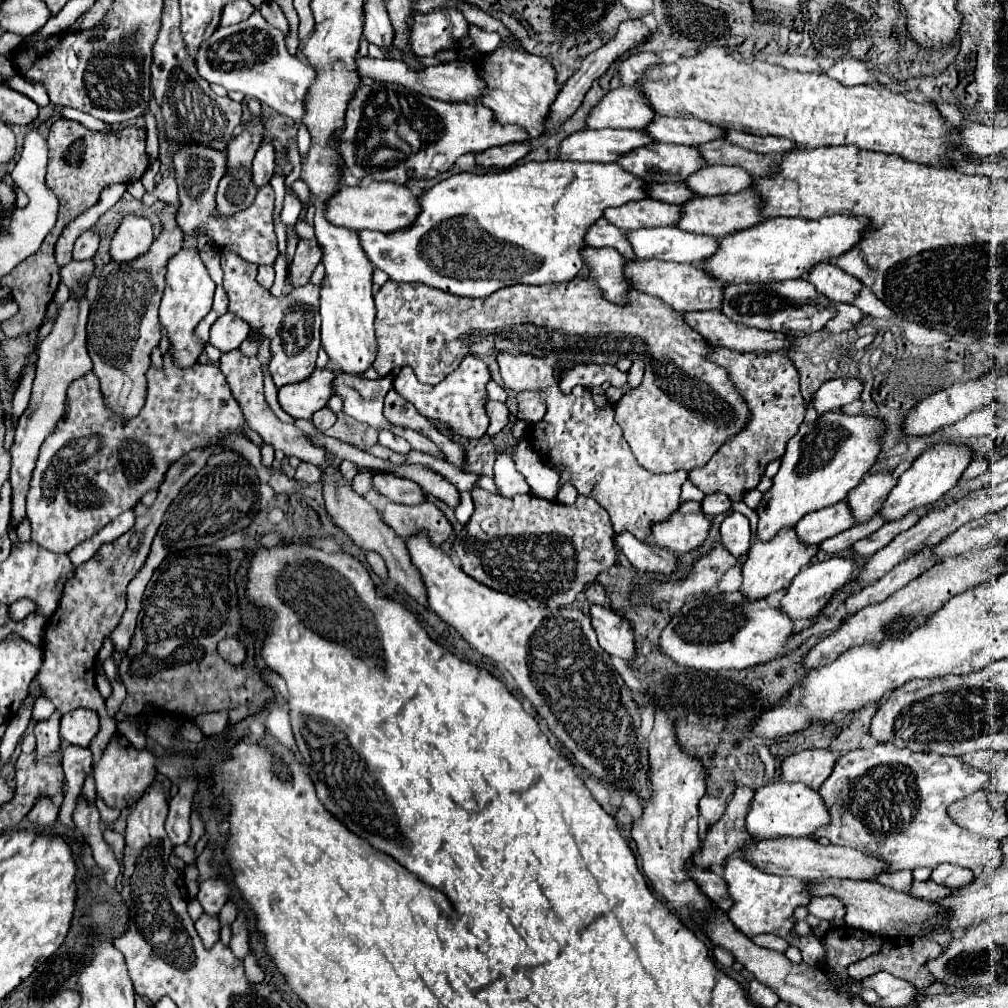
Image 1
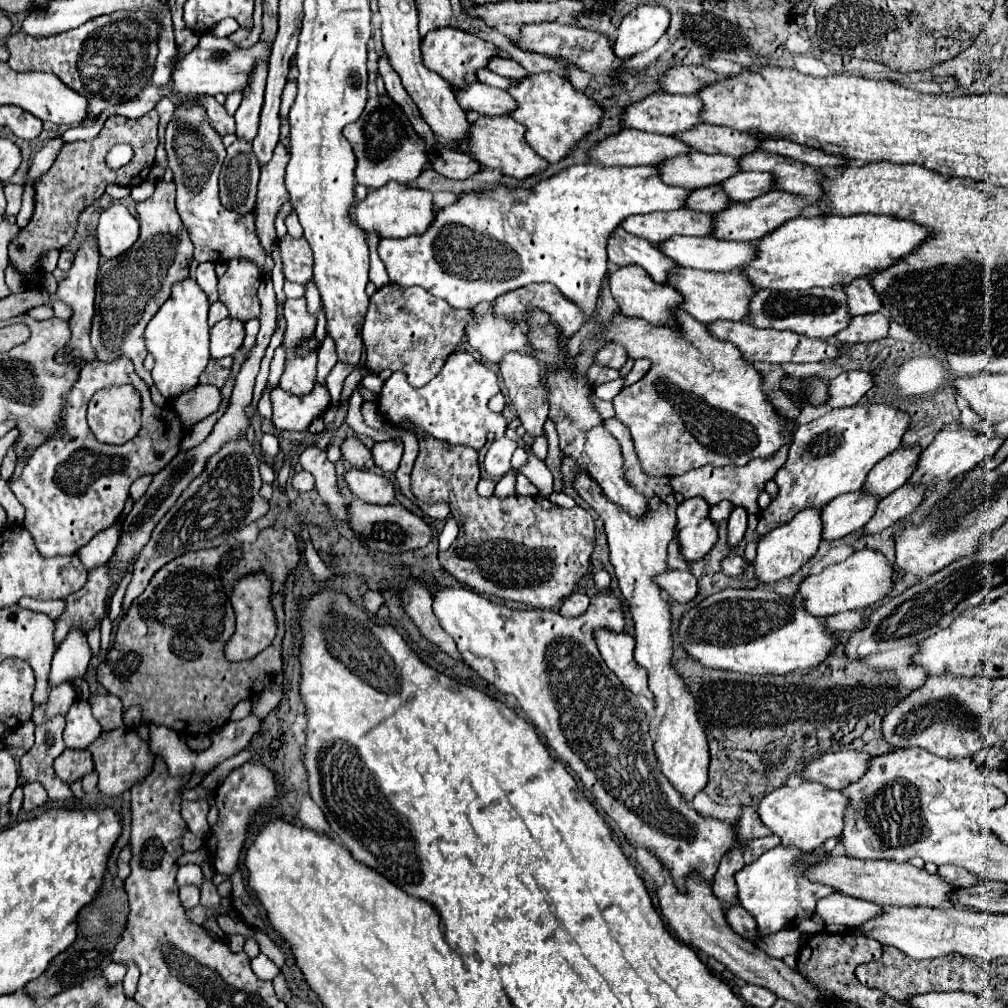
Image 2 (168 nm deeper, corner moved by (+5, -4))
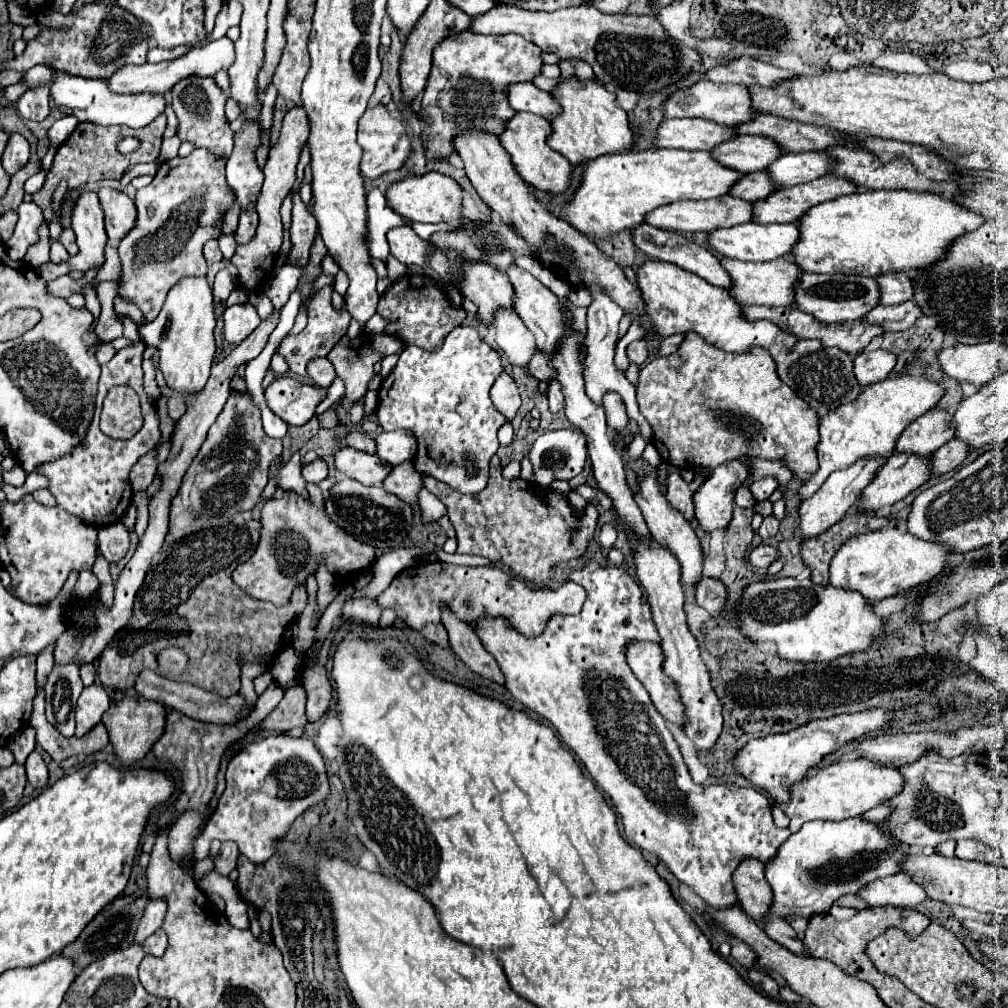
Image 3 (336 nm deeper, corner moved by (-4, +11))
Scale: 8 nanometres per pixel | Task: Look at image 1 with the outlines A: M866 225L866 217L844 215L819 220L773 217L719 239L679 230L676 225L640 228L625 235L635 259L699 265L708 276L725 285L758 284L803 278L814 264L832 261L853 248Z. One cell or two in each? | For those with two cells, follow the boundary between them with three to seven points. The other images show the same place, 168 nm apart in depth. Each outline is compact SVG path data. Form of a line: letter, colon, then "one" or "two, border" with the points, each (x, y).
A: two, border (717, 239), (715, 252), (704, 259), (700, 265)

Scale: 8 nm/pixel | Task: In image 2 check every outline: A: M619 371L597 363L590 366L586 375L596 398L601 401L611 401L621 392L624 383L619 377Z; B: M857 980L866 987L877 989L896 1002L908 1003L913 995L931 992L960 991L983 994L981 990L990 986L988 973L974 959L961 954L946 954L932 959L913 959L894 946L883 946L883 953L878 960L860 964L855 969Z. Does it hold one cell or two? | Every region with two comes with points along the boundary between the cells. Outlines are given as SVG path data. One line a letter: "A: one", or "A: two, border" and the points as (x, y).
A: two, border (619, 377), (605, 381), (592, 387)
B: one

